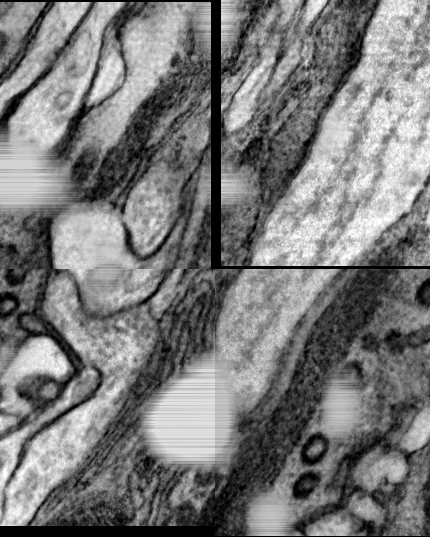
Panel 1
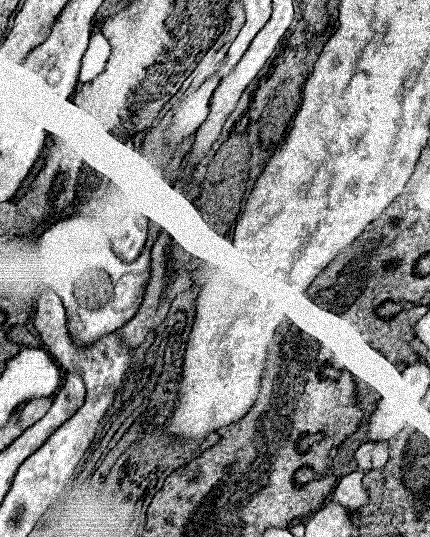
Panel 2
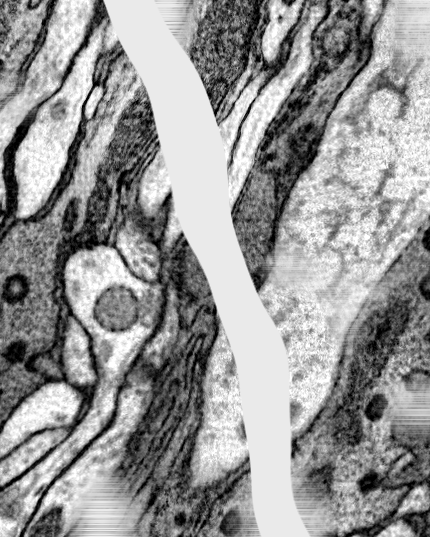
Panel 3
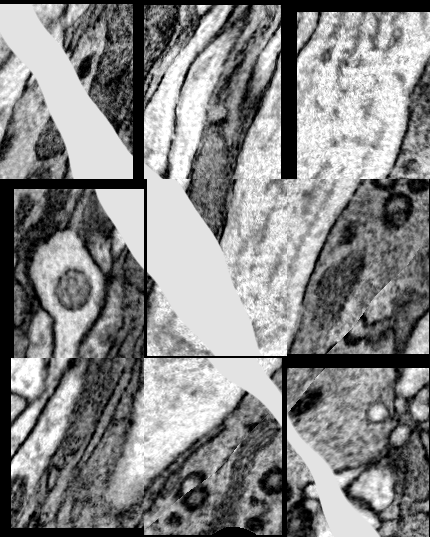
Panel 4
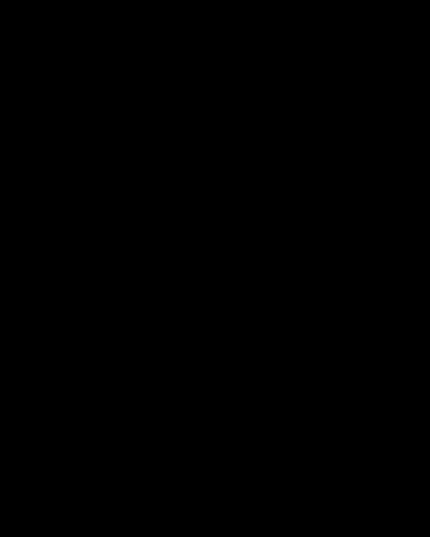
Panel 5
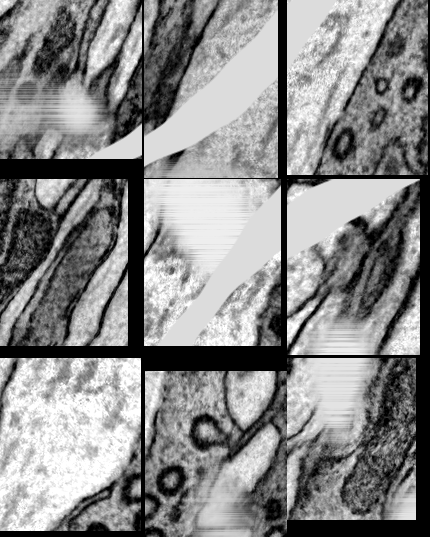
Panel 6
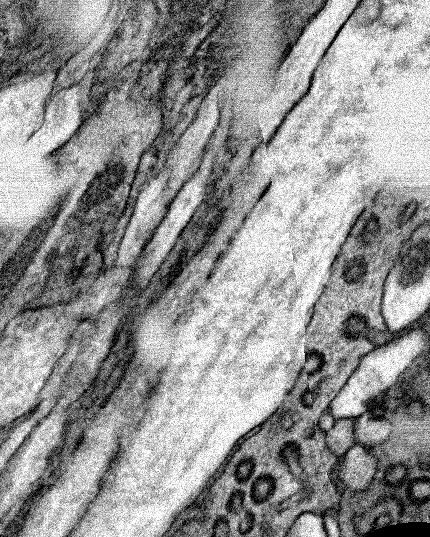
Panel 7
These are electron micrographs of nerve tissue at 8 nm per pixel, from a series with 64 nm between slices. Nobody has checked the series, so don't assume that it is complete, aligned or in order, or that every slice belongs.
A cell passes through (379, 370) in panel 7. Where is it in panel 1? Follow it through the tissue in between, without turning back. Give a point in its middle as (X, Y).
(425, 421)

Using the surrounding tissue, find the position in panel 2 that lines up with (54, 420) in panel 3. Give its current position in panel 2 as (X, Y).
(31, 395)

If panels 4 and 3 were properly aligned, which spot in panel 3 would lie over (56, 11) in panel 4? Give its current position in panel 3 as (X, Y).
(85, 50)

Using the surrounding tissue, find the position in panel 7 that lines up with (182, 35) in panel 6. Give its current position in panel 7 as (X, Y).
(247, 184)

